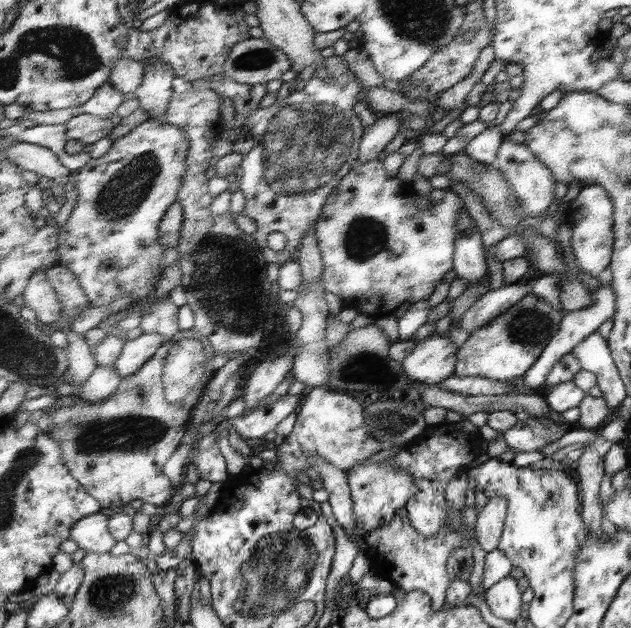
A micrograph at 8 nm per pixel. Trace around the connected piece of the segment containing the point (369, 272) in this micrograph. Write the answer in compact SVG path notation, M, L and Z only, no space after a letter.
M372 158L364 163L356 164L338 183L335 188L328 194L324 200L324 207L321 211L321 216L317 219L314 228L314 235L317 237L319 251L321 252L322 264L324 267L322 273L322 282L325 286L325 291L338 295L343 300L345 308L354 308L358 314L364 314L370 318L385 317L393 314L395 310L405 302L410 305L417 303L420 300L428 300L431 294L435 291L437 284L443 280L445 274L452 270L453 254L455 252L456 236L459 235L456 230L456 220L462 208L465 211L463 199L454 192L451 188L445 189L445 196L441 203L434 203L430 208L418 208L415 203L415 196L407 196L403 192L403 182L397 177L392 177L387 174L383 161L378 158Z

